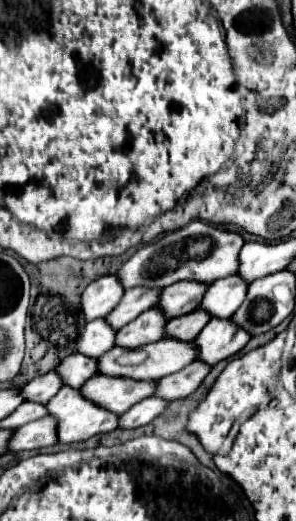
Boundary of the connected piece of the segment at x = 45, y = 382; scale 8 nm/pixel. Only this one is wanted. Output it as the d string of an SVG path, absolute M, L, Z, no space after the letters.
M49 371L45 375L39 375L35 377L33 381L29 381L21 393L23 397L29 401L49 401L51 397L55 397L55 393L59 393L59 389L63 387L63 379L57 371Z

